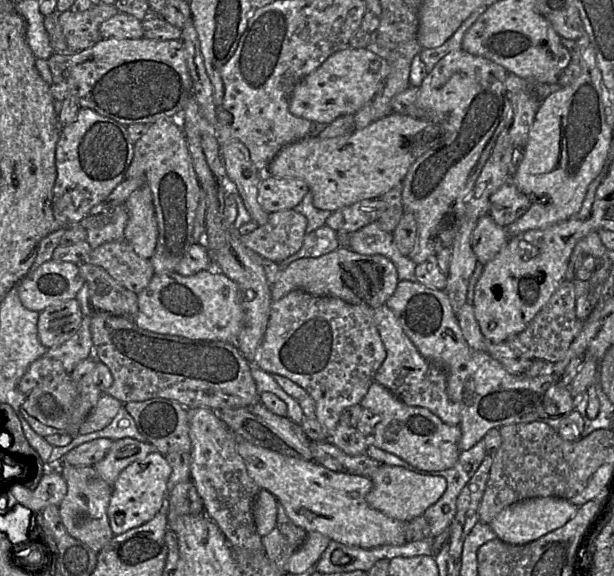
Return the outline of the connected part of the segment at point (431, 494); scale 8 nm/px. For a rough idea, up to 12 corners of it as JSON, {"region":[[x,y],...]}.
{"region":[[381,464],[369,506],[400,521],[422,515],[448,485]]}

